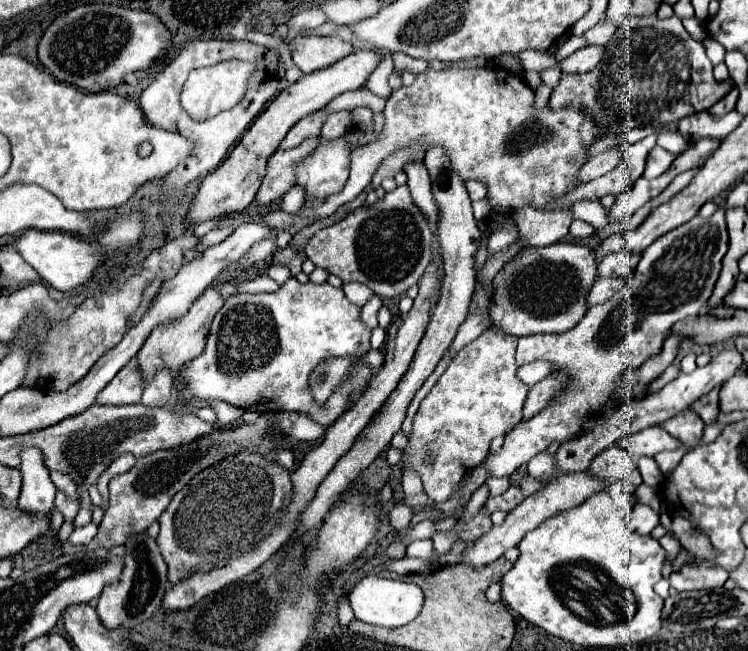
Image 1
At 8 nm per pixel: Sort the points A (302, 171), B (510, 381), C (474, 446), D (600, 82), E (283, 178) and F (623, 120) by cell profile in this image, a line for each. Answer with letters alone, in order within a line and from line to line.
A
B C
D F
E

